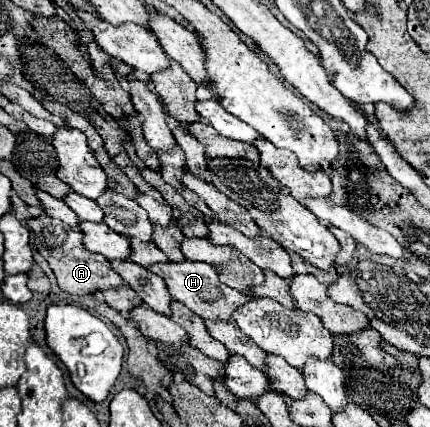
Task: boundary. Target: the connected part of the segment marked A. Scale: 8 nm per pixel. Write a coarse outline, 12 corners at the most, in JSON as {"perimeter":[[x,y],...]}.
{"perimeter":[[47,214],[29,218],[35,248],[63,292],[123,284],[81,232]]}

